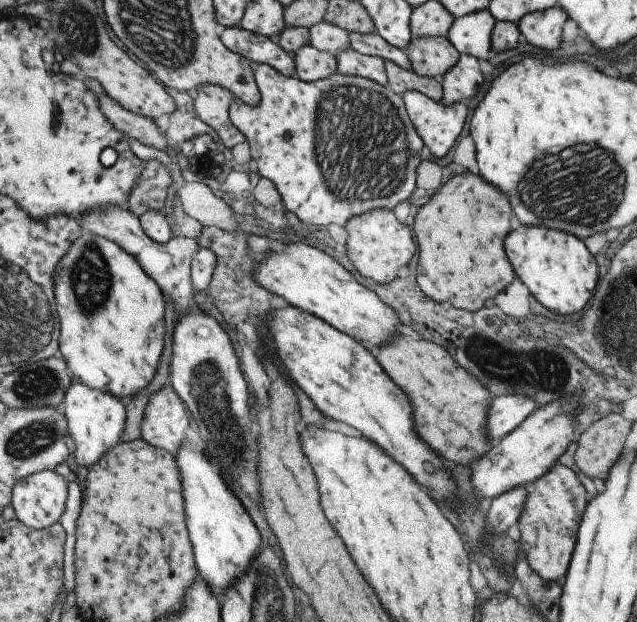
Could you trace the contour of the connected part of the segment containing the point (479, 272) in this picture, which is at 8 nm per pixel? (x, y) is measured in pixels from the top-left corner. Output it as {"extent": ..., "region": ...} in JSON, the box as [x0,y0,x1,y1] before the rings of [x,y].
{"extent":[415,172,515,311],"region":[[[471,172],[451,177],[431,201],[419,209],[415,217],[415,237],[419,247],[419,265],[417,265],[417,283],[431,299],[439,303],[451,303],[459,309],[477,311],[483,307],[485,299],[503,291],[513,279],[515,271],[503,251],[503,239],[511,231],[511,205],[509,197]]]}

